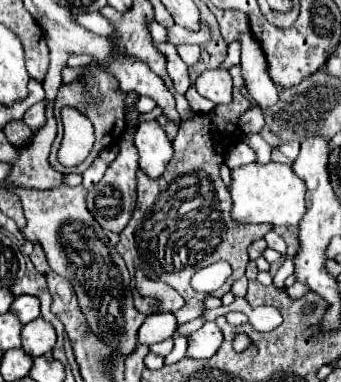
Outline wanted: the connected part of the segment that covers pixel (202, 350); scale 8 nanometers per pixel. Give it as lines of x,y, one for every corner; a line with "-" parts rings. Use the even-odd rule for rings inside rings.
205,323
199,331
189,335
189,349
187,357
193,359
209,359
217,353
217,349
223,343
223,333
215,323

